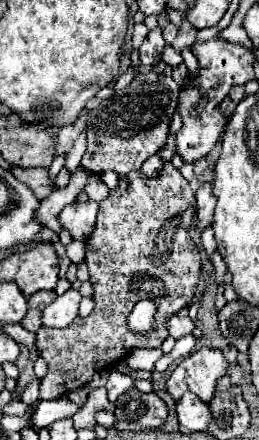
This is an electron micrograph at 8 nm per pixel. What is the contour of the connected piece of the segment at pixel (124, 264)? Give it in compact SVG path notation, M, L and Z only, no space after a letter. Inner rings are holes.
M166 161L158 177L144 177L138 171L132 171L120 177L118 187L112 189L110 195L100 203L96 227L86 239L86 265L90 269L90 283L94 289L94 295L92 295L96 303L94 311L88 317L76 317L76 321L64 329L52 329L42 325L36 331L38 353L48 363L48 373L40 381L40 399L56 399L60 395L66 395L70 391L84 387L84 383L92 381L94 373L114 369L116 363L120 363L132 349L162 345L162 341L168 337L166 321L172 315L176 315L180 309L192 303L196 285L202 275L200 253L196 243L190 237L194 213L196 213L194 189L182 177L182 173L172 165L172 161ZM140 299L152 299L158 305L156 327L146 335L130 333L126 327L126 315L132 311L132 307Z

